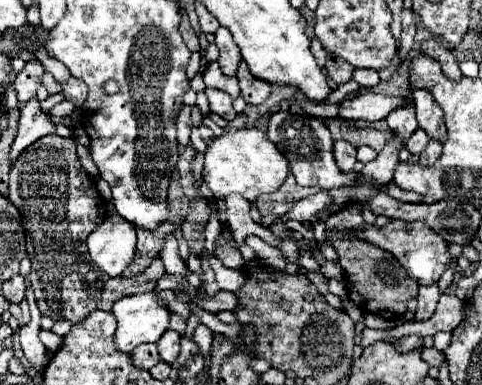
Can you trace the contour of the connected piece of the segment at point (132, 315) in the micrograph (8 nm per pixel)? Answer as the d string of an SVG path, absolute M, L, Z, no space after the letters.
M154 293L122 297L112 305L110 313L118 323L114 345L124 353L132 353L144 343L156 343L168 329L170 321L170 313Z

